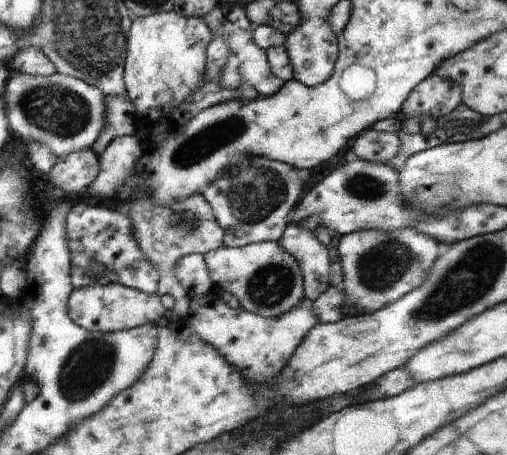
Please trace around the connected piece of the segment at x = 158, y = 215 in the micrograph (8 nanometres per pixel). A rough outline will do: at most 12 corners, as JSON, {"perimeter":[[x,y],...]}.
{"perimeter":[[199,193],[155,204],[122,197],[160,296],[187,296],[179,259],[225,246]]}

